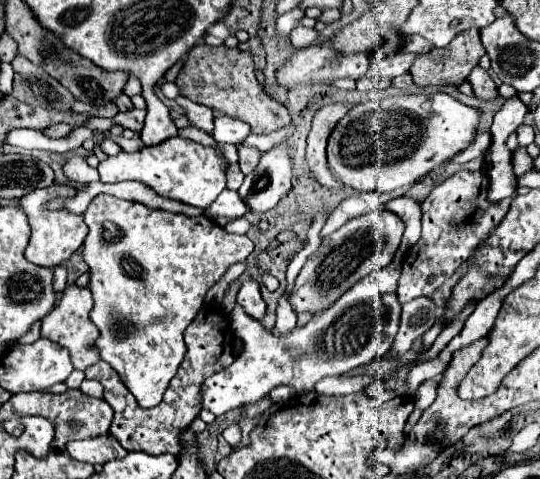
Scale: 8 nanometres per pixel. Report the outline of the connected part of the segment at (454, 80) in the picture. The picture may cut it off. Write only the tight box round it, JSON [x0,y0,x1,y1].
[409,28,485,88]

